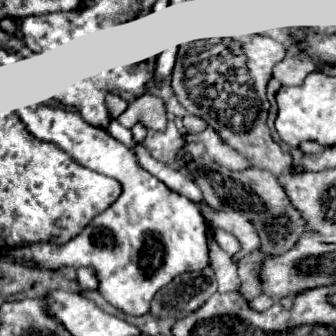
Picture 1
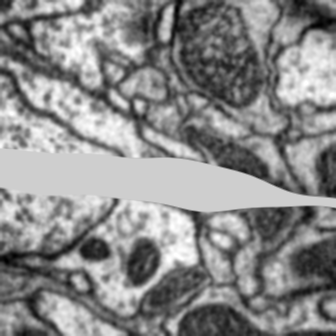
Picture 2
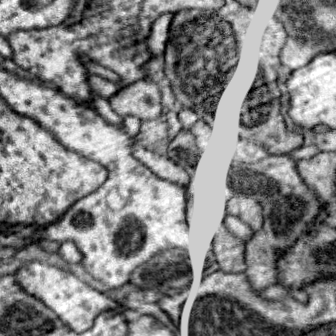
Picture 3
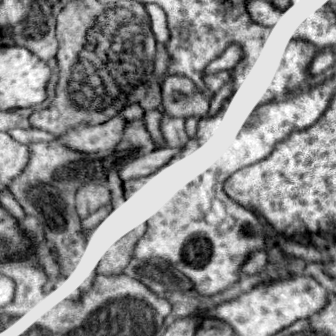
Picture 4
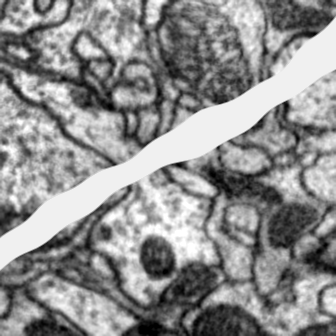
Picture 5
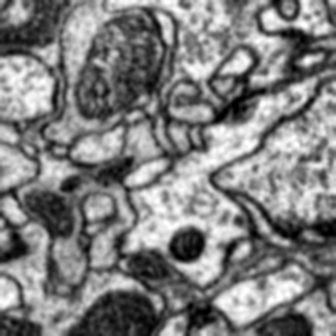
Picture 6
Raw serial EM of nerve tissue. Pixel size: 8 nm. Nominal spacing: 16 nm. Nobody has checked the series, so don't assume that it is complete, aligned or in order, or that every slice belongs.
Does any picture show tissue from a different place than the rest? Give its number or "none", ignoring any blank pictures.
none

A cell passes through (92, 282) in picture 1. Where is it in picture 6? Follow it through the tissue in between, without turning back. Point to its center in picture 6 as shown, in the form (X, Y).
(242, 250)

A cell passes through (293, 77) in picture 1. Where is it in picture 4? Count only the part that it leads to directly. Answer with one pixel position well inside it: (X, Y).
(27, 17)

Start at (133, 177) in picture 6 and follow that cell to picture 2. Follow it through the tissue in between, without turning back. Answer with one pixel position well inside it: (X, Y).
(177, 148)

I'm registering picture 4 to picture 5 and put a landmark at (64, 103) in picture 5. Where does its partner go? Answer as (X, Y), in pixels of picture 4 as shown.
(271, 126)

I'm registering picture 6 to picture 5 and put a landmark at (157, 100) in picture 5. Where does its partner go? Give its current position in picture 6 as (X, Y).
(167, 115)

